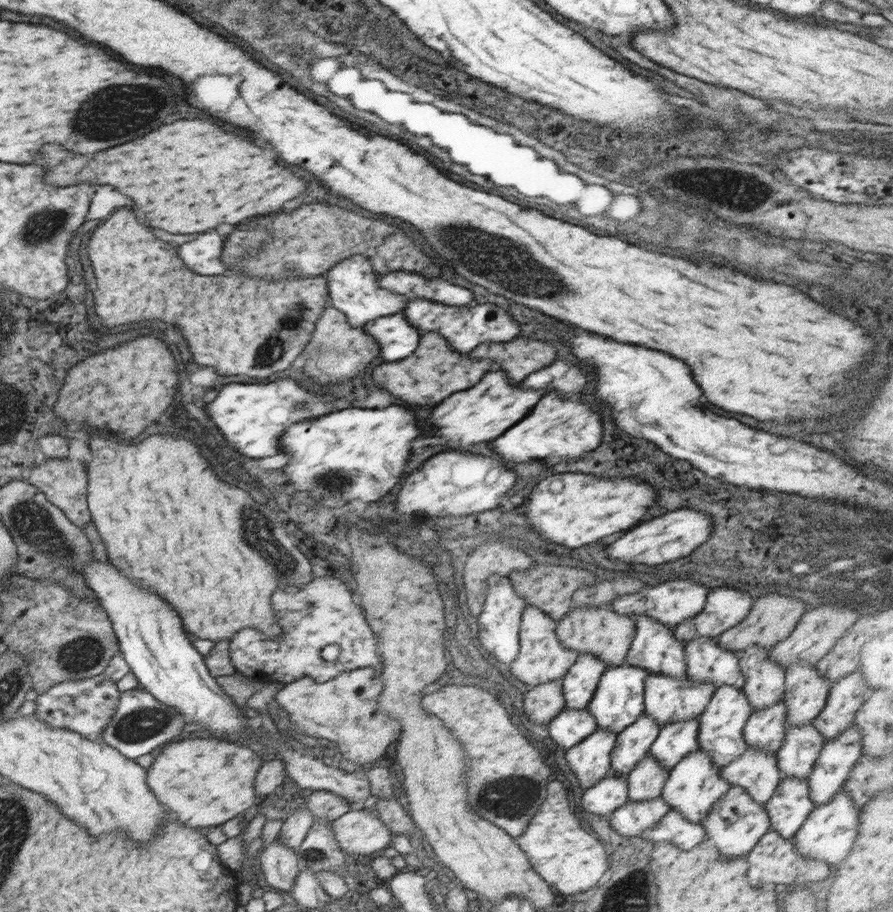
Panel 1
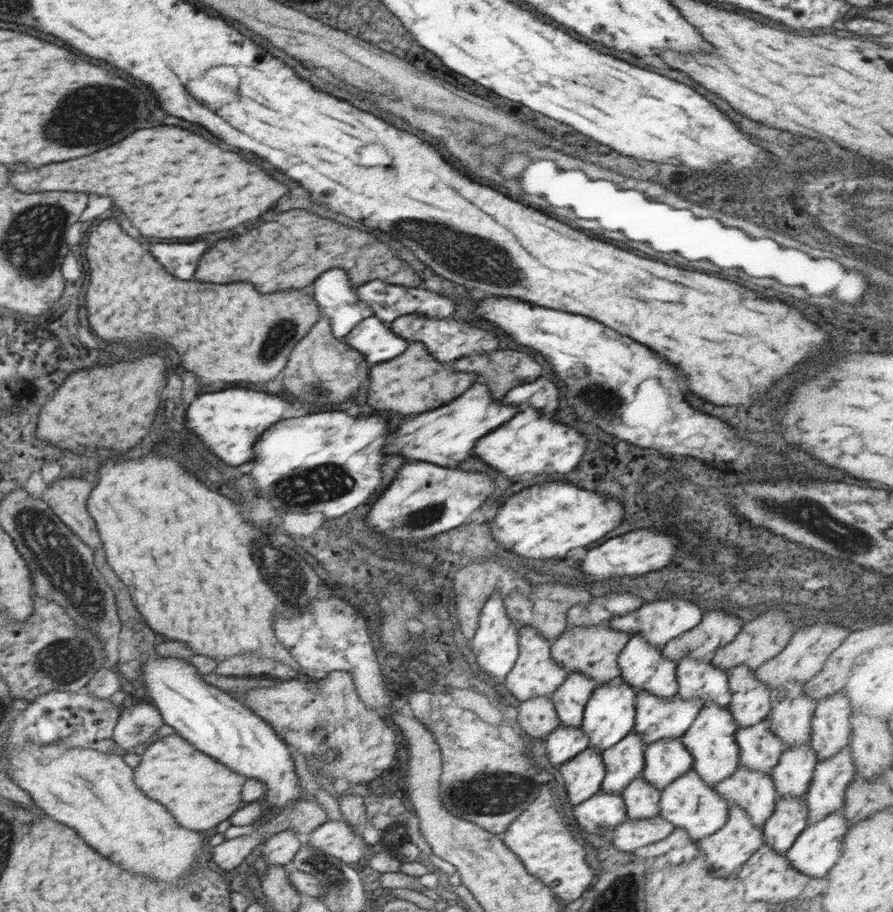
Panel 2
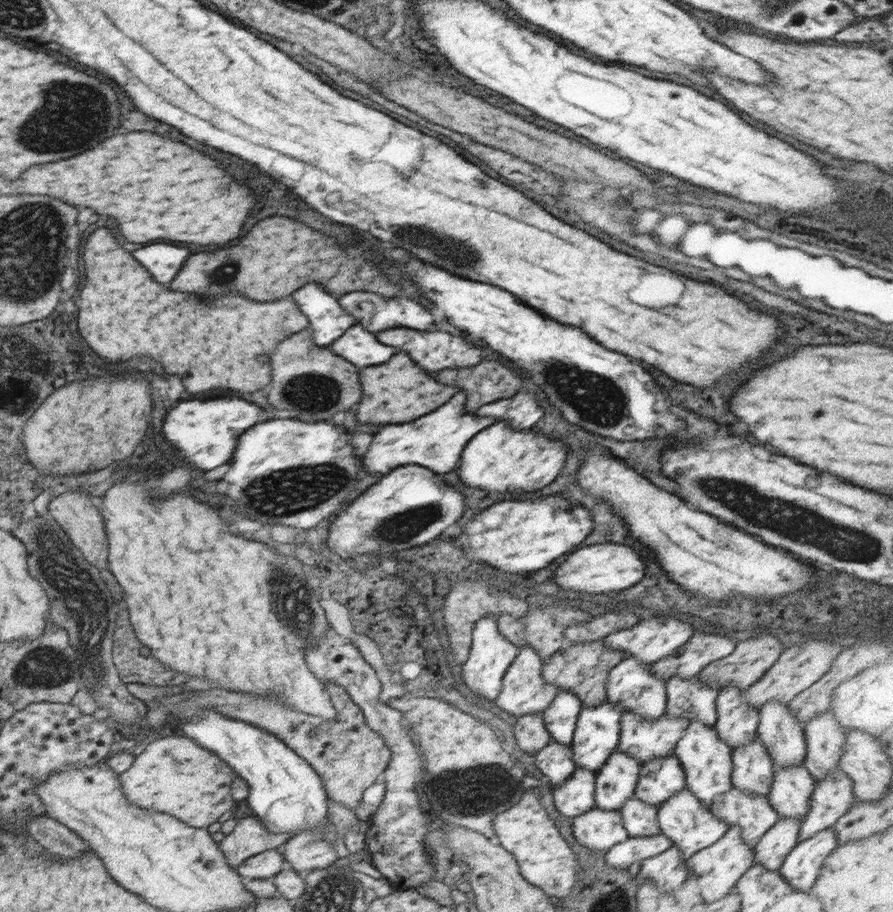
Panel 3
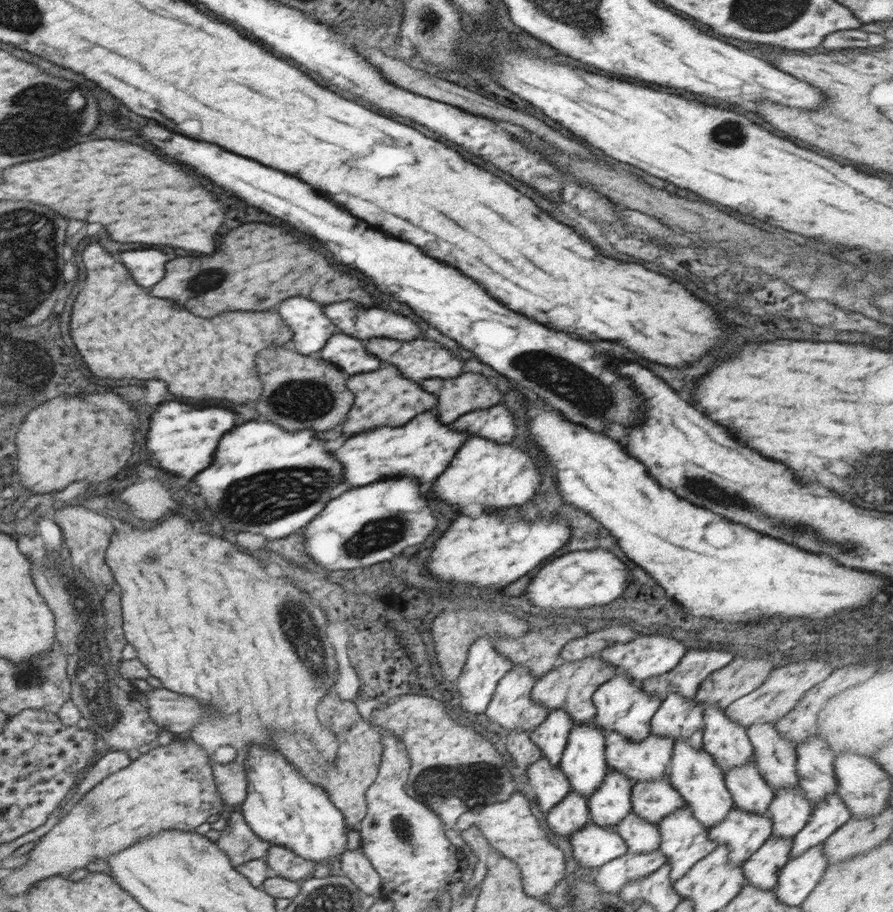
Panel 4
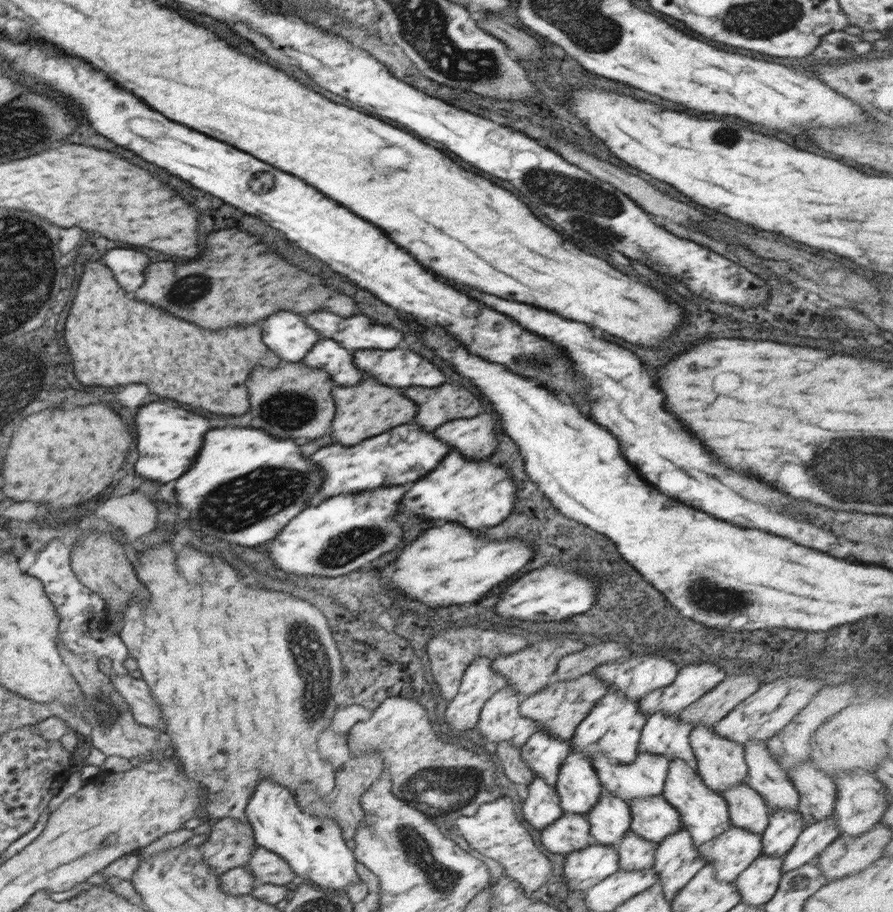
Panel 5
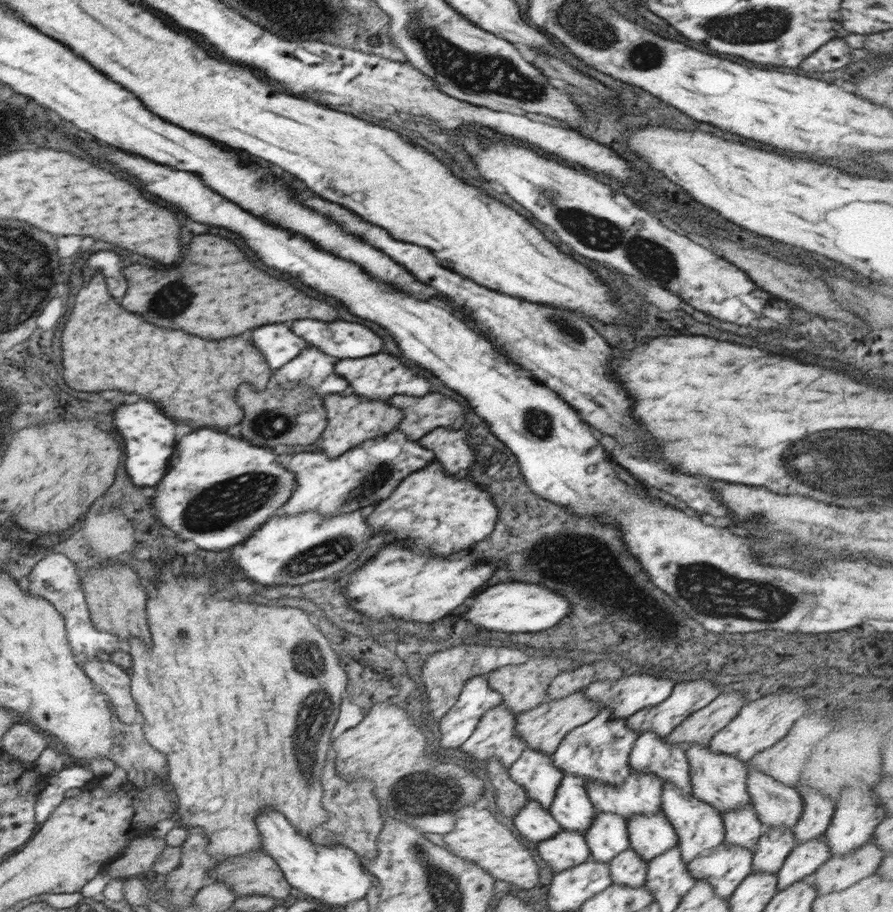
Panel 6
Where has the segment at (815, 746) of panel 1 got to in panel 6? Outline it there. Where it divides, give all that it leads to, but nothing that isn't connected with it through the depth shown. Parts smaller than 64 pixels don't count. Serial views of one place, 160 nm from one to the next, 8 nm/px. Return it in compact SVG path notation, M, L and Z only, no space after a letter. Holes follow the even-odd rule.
M770 826L753 850L752 871L777 873L795 845L792 828Z

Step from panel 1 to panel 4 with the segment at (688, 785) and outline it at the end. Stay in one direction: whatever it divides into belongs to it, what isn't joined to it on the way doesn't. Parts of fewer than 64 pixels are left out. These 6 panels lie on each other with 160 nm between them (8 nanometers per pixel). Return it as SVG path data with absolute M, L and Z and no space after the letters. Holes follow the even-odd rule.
M687 805L663 818L657 827L661 836L661 843L658 849L670 865L670 880L672 883L676 883L684 877L694 864L708 856L718 846L716 842L712 842L709 839L710 832L708 828L694 818L691 808Z

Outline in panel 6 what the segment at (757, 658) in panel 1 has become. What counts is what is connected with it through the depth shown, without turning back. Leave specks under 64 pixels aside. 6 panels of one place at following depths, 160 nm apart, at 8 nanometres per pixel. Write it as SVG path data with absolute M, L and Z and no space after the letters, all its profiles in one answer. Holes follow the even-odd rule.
M692 745L685 752L694 798L713 806L724 815L735 808L742 808L751 802L747 791L747 765L739 758L722 753L712 753L709 747Z

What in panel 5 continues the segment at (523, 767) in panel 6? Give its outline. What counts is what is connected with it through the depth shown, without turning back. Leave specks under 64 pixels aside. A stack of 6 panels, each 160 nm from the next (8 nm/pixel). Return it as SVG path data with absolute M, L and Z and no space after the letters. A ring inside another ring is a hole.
M544 731L536 732L521 746L521 759L531 768L534 776L539 776L546 781L548 786L555 788L560 767L567 754L571 752L568 740L561 740L557 736L548 735Z

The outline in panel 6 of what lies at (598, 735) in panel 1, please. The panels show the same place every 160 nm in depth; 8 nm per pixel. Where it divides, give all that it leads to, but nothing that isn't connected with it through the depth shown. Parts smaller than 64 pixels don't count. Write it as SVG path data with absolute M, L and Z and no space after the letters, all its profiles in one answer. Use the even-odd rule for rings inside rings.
M561 829L556 836L539 842L537 849L554 874L578 866L591 856L585 836L579 830Z

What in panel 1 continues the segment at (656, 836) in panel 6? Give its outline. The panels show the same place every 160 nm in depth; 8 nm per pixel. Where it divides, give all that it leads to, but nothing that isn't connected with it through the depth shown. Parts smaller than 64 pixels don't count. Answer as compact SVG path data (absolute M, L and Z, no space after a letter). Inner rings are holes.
M698 716L662 727L650 747L649 755L667 770L674 768L685 756L700 749L697 739L698 730L700 730Z

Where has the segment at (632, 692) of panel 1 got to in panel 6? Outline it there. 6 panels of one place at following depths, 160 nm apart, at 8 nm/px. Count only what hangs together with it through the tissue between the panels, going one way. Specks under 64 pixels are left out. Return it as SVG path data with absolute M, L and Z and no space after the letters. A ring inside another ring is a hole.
M564 773L549 808L549 813L563 830L584 833L593 823L598 812L592 806L586 790L585 778Z

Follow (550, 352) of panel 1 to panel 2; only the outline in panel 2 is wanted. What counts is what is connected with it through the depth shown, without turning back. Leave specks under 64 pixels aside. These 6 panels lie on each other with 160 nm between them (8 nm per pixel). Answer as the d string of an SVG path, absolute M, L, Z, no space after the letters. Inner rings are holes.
M498 349L490 354L471 354L458 360L450 361L446 364L452 370L458 372L475 372L477 382L483 382L488 386L488 391L492 390L492 398L502 398L510 388L516 388L529 382L534 382L542 374L542 364L538 363L528 353L517 350Z

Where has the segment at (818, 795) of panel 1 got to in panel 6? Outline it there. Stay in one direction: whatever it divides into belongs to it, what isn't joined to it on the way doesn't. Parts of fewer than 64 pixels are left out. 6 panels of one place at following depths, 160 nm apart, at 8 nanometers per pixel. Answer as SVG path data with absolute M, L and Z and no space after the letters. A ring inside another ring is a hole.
M819 836L808 842L796 844L786 857L777 875L777 890L784 890L803 879L811 879L812 875L832 856L825 837Z

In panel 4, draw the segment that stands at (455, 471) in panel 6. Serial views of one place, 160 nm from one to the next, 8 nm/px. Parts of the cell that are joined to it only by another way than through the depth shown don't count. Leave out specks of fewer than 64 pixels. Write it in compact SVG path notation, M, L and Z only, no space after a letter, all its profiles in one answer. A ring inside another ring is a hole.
M491 406L490 408L476 409L470 414L464 413L454 424L454 430L466 430L472 436L482 434L488 440L498 444L509 444L516 434L516 420L506 406Z

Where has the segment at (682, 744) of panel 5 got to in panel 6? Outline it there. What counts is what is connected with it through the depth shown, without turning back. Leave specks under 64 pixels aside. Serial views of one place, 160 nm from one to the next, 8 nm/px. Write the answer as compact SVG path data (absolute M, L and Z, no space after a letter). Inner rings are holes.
M643 732L636 739L629 756L632 771L660 776L677 786L684 796L692 795L686 750L682 745L668 745L664 736Z

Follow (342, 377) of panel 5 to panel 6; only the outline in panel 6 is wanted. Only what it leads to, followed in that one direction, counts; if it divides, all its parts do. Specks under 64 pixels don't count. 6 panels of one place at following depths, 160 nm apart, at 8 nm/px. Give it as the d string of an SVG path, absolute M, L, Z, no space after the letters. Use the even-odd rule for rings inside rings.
M307 346L296 358L273 373L277 382L275 389L306 384L322 396L342 393L350 384L334 372L337 362L338 359L320 352L315 346Z

